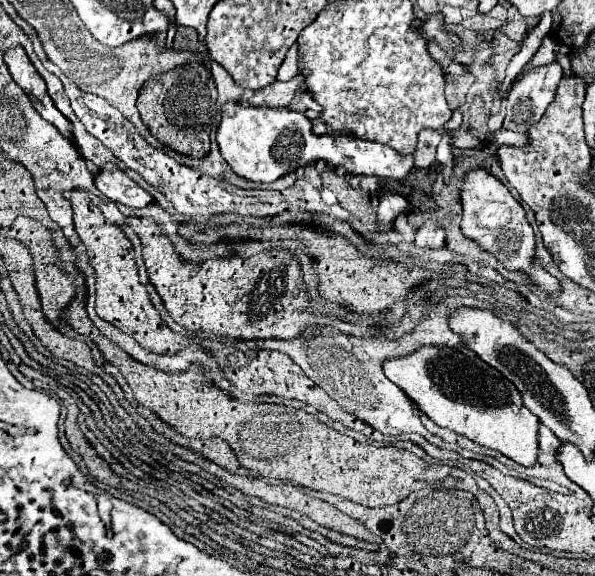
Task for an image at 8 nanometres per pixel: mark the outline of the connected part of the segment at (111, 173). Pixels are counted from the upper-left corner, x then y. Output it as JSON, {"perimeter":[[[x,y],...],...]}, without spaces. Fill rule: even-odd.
{"perimeter":[[[106,162],[100,168],[98,176],[94,178],[94,184],[106,198],[110,198],[112,202],[126,204],[130,208],[144,208],[154,200],[124,170],[120,170],[116,164],[110,164],[110,162]]]}

